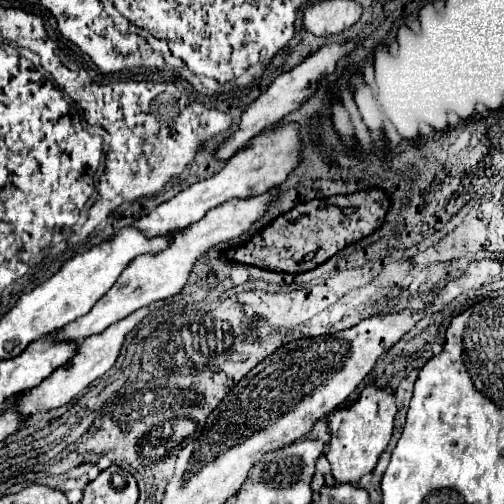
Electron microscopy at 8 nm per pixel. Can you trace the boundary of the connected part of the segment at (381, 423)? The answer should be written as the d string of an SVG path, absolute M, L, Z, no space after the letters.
M366 386L352 406L340 408L328 416L332 440L326 458L332 466L332 476L338 484L358 484L362 476L374 470L380 454L386 450L392 438L394 416L396 416L394 396L376 386Z

